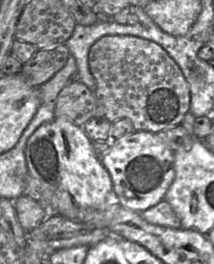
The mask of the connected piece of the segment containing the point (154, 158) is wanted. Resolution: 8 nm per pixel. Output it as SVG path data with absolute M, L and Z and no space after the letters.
M134 131L116 139L101 160L112 180L112 190L119 204L141 213L164 199L174 180L174 153L158 133Z

